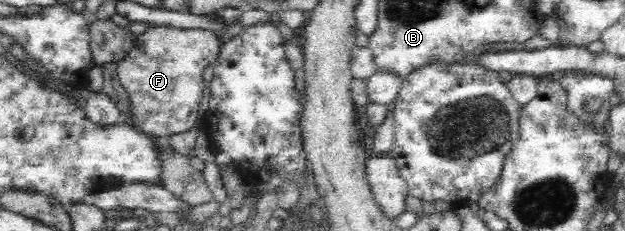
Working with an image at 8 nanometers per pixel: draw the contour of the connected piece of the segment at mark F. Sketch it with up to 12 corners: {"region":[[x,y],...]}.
{"region":[[153,25],[117,62],[119,123],[198,126],[223,28]]}

